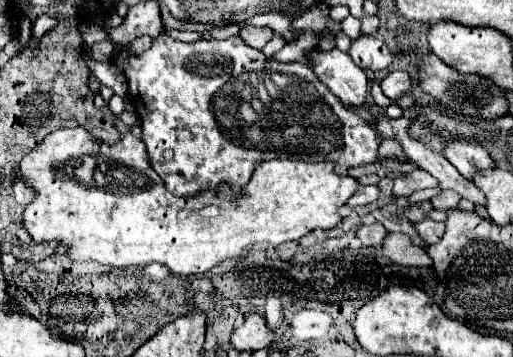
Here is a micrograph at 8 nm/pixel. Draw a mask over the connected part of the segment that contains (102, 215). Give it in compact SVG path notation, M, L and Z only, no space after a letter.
M84 126L50 132L40 146L22 158L20 176L36 192L36 198L24 208L22 216L22 224L34 242L60 240L68 248L68 256L74 262L92 260L114 268L160 262L180 276L204 274L220 262L238 258L244 250L250 250L260 242L280 246L282 242L300 240L316 228L334 228L342 220L338 216L338 208L358 192L358 182L354 178L350 180L348 176L334 174L334 166L330 166L330 162L306 164L294 160L270 160L258 164L254 178L242 188L240 198L230 194L226 186L220 186L218 194L206 192L202 198L174 198L166 192L162 178L150 170L140 138L128 132L116 144L106 144L96 140Z

